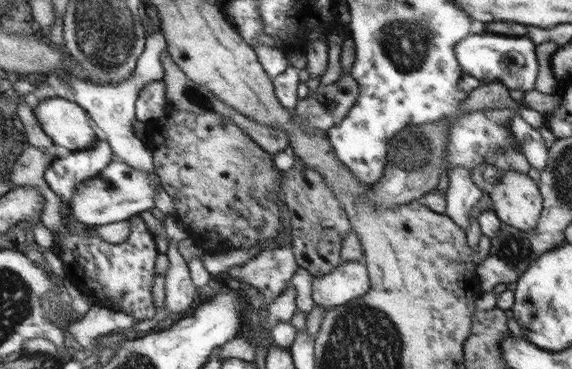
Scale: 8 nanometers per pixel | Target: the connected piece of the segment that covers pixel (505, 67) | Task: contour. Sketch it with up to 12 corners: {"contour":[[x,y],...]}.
{"contour":[[470,34],[460,67],[482,83],[530,91],[540,63],[526,36]]}

